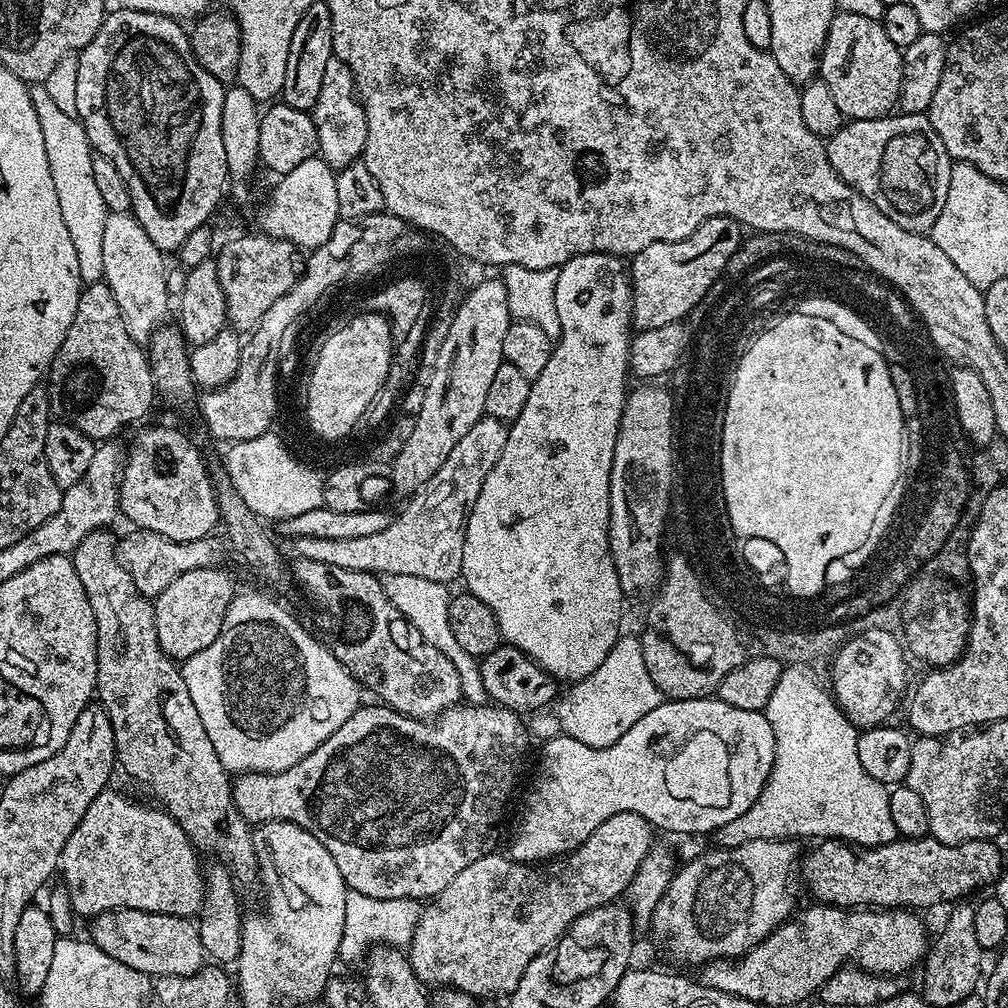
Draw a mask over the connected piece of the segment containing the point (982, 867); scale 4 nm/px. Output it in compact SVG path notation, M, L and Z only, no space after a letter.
M827 838L821 839L820 844L808 857L803 857L802 872L804 868L804 880L808 883L810 891L816 895L815 899L819 903L829 906L871 906L876 910L921 910L920 908L928 908L931 904L940 904L943 900L952 900L951 902L959 901L967 892L972 892L975 888L980 888L983 884L988 884L999 881L1002 873L1000 871L1004 868L1004 856L1000 853L1000 848L996 842L992 840L971 840L970 842L962 842L961 844L943 844L931 838L921 838L919 840L910 840L907 838L897 838L890 841L889 844L883 844L877 848L865 848L861 850L859 847L853 846L842 840L829 840Z

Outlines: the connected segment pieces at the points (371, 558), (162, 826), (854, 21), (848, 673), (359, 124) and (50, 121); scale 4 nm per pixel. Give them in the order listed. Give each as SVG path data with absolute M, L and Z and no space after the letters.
M487 414L481 416L458 446L450 450L438 474L405 503L408 505L389 521L386 530L378 530L378 534L369 534L366 538L295 538L291 541L293 557L380 576L414 574L414 578L430 578L430 582L451 585L452 579L457 579L462 570L462 546L468 516L474 502L478 502L478 494L482 494L486 474L490 474L494 462L502 458L508 430L505 421Z
M105 790L98 794L98 798L94 798L94 802L90 802L90 806L86 810L86 814L82 814L82 822L78 822L78 826L74 830L74 834L70 834L70 838L66 838L66 846L60 855L59 875L64 875L62 880L63 887L68 889L70 894L70 902L72 910L77 917L93 918L102 912L114 911L118 908L129 908L130 910L146 910L147 912L157 912L158 914L170 914L171 916L187 916L195 917L199 913L204 902L204 885L205 875L200 872L200 864L196 861L198 855L197 849L194 847L188 835L182 830L182 826L178 826L178 822L174 817L168 815L167 811L161 810L159 807L147 808L144 804L139 804L136 800L131 800L128 796L123 796L120 792L112 792L113 790Z
M837 11L830 22L824 51L820 53L818 76L830 86L841 117L877 120L897 107L900 83L904 80L904 58L901 49L890 42L881 21Z
M887 632L872 641L857 645L842 645L833 662L831 693L840 709L857 729L875 728L883 725L896 712L905 699L904 683L908 680L910 667L900 663L899 648L892 643Z
M332 55L330 62L326 62L318 102L312 107L311 114L318 130L318 155L333 170L348 168L363 157L368 129L366 114L356 95L354 74L350 74L350 66L346 66L346 62L342 62L337 56Z
M45 83L33 84L29 87L30 102L34 102L34 114L38 114L38 126L42 126L42 142L46 142L46 162L50 162L50 178L54 178L54 190L58 190L58 206L62 206L62 222L66 222L66 230L70 233L70 242L74 242L74 251L78 258L78 274L85 285L95 284L103 277L102 266L102 233L106 231L108 207L102 202L102 194L98 194L98 186L94 183L94 166L92 158L94 149L88 141L83 124L75 116L66 114L57 103L50 98Z

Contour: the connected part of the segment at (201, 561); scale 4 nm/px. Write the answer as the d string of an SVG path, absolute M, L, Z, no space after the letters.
M143 530L133 531L133 536L121 539L118 544L120 561L124 563L124 569L130 573L132 580L140 595L155 598L174 582L182 574L199 568L211 568L217 563L216 551L220 548L221 537L213 534L206 538L198 538L194 542L174 542L162 534L145 532Z

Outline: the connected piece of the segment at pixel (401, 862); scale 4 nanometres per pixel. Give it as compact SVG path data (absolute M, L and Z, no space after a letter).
M372 702L376 704L365 703L350 714L350 718L346 718L346 722L342 722L342 726L338 726L338 730L334 730L334 734L330 734L330 738L326 738L326 742L322 742L322 746L318 746L314 750L310 750L310 754L306 754L306 758L302 758L298 762L294 762L294 766L290 766L281 772L241 772L231 781L232 797L238 806L238 810L242 814L242 818L248 821L249 825L259 826L266 822L274 822L281 820L282 822L290 822L302 826L302 830L310 830L310 834L314 834L314 838L318 838L318 842L322 842L322 846L326 846L326 850L330 850L330 854L334 858L334 862L338 866L338 870L344 879L344 885L353 892L358 894L366 894L366 898L378 898L379 900L415 900L417 902L427 901L433 896L437 896L442 890L446 890L446 886L450 886L450 881L457 874L462 874L462 870L466 870L466 866L470 866L470 862L478 862L478 858L482 858L489 851L488 848L500 836L500 823L504 820L504 811L508 808L508 799L512 796L512 791L516 788L516 783L520 780L520 771L524 768L524 755L528 752L528 740L530 741L530 732L517 713L512 712L508 708L493 706L491 703L486 704L469 704L461 702L455 708L447 708L445 712L441 712L431 722L428 720L418 720L415 716L405 715L403 712L397 712L395 708L385 706L380 702Z

